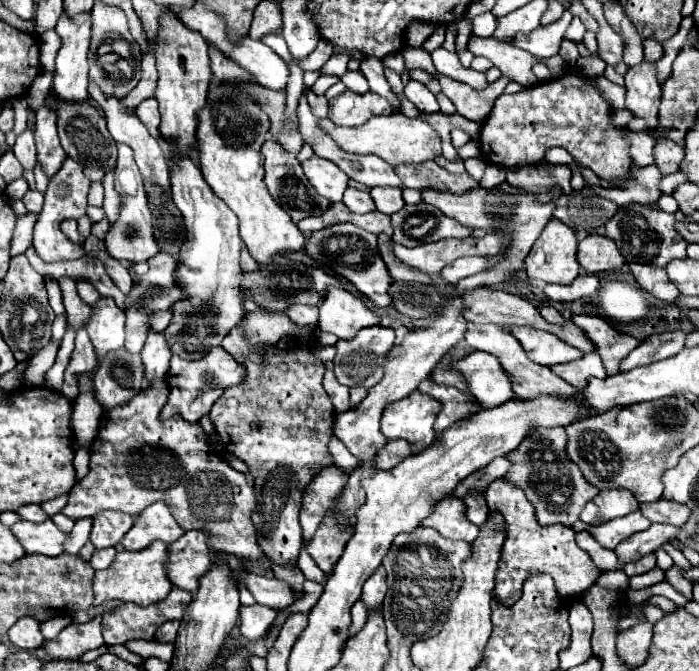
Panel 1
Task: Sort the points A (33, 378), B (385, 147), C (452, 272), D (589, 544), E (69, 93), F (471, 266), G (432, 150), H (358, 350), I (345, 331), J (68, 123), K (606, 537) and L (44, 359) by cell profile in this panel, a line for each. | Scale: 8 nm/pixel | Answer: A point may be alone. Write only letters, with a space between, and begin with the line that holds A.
A L
B G
C F
D
E
H
I
J
K

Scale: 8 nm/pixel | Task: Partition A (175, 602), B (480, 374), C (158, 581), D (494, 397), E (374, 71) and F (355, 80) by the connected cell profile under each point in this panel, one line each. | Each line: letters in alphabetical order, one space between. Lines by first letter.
A
B D
C
E
F

